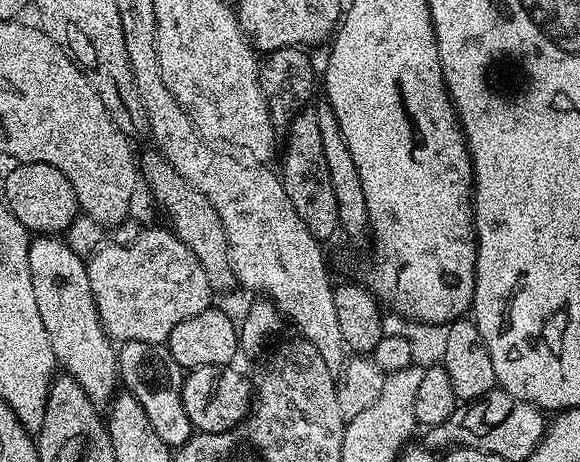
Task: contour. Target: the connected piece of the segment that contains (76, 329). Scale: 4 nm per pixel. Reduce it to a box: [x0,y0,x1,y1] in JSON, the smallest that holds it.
[27,235,121,406]

